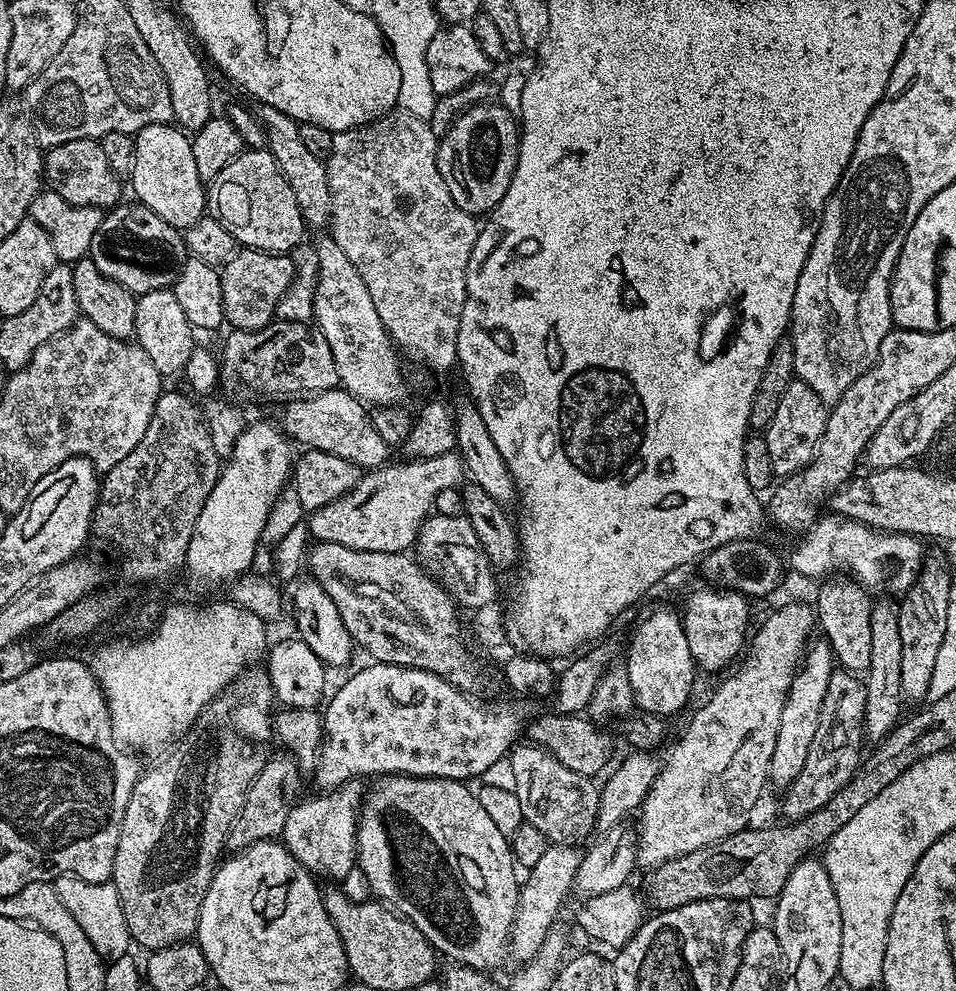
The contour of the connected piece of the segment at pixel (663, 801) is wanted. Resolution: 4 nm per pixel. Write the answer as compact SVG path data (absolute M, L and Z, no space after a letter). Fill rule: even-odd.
M784 604L777 612L770 613L756 637L755 632L751 637L746 652L748 661L740 672L717 686L716 693L693 714L684 737L673 746L672 753L663 757L660 773L638 809L640 832L636 858L643 867L645 864L645 869L651 870L662 862L690 854L690 850L702 850L702 846L710 846L710 842L718 842L749 827L751 820L748 819L764 792L764 783L767 785L770 780L770 758L774 754L774 742L778 742L782 706L810 643L812 628L814 632L814 612L809 605L807 608L804 604Z

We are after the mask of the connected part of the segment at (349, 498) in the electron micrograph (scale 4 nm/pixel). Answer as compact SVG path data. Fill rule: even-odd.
M455 451L447 452L425 460L409 459L408 464L389 463L383 468L368 470L342 498L322 506L307 517L306 523L311 539L316 542L338 542L338 546L350 546L350 550L363 552L402 552L407 553L415 545L420 535L420 527L435 509L438 494L447 488L460 488L466 480L464 459Z

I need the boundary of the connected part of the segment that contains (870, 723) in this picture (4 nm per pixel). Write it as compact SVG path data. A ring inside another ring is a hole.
M877 599L872 606L870 618L870 666L863 677L866 690L866 714L864 715L864 738L868 742L879 742L892 733L901 723L902 705L902 638L898 635L899 607L888 600Z

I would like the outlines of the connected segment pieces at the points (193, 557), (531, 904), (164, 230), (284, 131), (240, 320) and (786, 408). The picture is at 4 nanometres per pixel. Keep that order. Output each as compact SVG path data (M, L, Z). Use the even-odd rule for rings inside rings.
M249 423L245 427L198 516L185 560L186 572L198 582L229 583L251 569L267 516L285 491L294 467L293 445L273 424Z
M549 843L547 847L545 847L544 853L542 854L542 858L538 858L538 862L534 862L534 866L530 869L527 869L526 875L528 877L523 877L521 886L520 886L520 897L518 898L518 910L516 911L516 921L514 922L514 926L512 927L512 938L510 941L510 952L511 955L514 957L517 956L517 961L520 962L527 962L529 960L533 960L535 956L538 954L538 950L542 946L542 942L546 940L546 934L548 932L553 931L554 925L552 924L556 920L556 915L560 912L560 907L564 904L564 899L567 896L570 896L572 892L572 883L574 882L574 874L578 874L578 866L580 865L580 857L582 855L581 849L579 847L573 846L571 844L553 844Z
M117 203L111 210L105 211L102 226L98 226L94 242L90 242L88 256L94 266L98 266L102 274L106 274L106 278L126 286L126 290L135 292L137 296L150 290L172 288L186 259L181 229L158 218L158 214L154 214L154 210L150 210L145 204L124 203Z
M260 104L258 108L260 124L268 135L267 151L278 162L286 182L290 182L290 190L294 190L294 198L298 198L298 206L304 215L305 225L311 229L320 228L332 219L332 199L330 198L330 182L325 161L319 156L310 154L310 149L302 143L300 124L291 120L282 110L274 110L274 106Z
M241 247L224 263L219 273L225 321L229 325L232 323L233 329L253 332L272 323L278 302L296 276L296 267L291 255Z
M793 378L790 386L786 386L786 394L782 394L778 414L774 414L774 422L763 433L766 450L770 450L770 466L777 477L787 478L807 468L820 447L828 414L829 409L823 398L814 394L814 390L806 386L806 382Z

